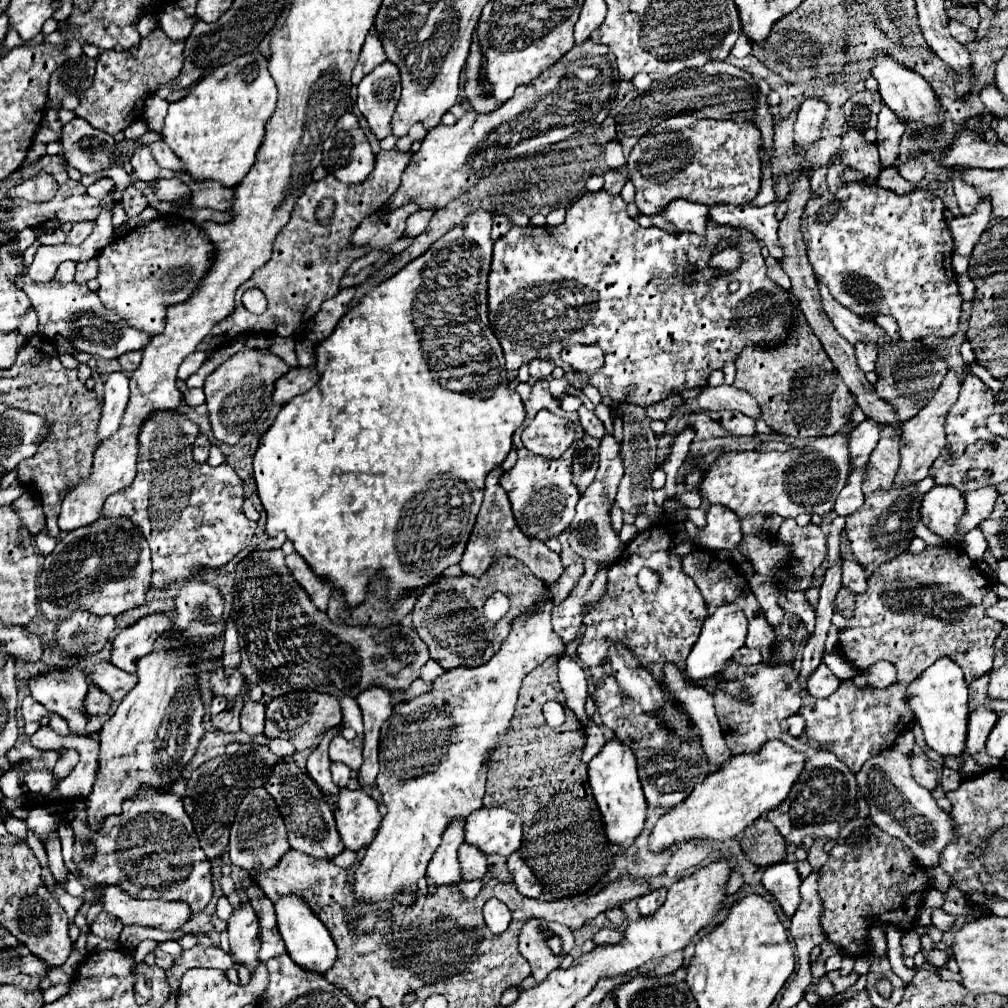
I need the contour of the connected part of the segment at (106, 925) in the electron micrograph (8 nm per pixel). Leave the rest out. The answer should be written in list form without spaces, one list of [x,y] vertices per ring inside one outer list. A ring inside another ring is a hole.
[[[101,912],[97,920],[90,925],[91,933],[99,938],[107,938],[107,940],[117,940],[121,930],[123,930],[123,924],[117,918],[107,916],[106,912]]]

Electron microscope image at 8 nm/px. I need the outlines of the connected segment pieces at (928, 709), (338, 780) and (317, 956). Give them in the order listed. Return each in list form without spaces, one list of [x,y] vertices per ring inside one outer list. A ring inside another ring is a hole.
[[[939,658],[931,668],[923,670],[907,686],[907,704],[915,714],[915,720],[923,728],[927,746],[943,756],[959,756],[965,750],[967,736],[967,684],[963,670],[949,658]]]
[[[331,764],[331,774],[333,774],[333,782],[337,786],[347,786],[347,782],[351,778],[351,768],[345,764]]]
[[[281,896],[279,900],[273,902],[273,906],[275,906],[275,914],[277,914],[277,926],[285,940],[289,956],[307,970],[315,970],[321,974],[325,970],[329,970],[337,958],[337,948],[333,944],[329,930],[319,920],[319,916],[313,914],[311,908],[307,908],[307,902],[299,900],[299,896]]]

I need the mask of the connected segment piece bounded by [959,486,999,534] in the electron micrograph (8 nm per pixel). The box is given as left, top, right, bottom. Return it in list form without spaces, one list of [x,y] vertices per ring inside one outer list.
[[[993,486],[979,488],[975,492],[969,492],[965,496],[965,500],[967,500],[967,512],[963,514],[963,520],[959,520],[959,532],[965,534],[971,528],[979,526],[979,522],[985,520],[991,514],[997,496],[999,494],[997,494],[997,490]]]

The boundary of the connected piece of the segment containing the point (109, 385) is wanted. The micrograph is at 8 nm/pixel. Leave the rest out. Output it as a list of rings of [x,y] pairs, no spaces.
[[[111,372],[105,380],[105,402],[99,422],[99,442],[109,438],[121,424],[125,406],[129,402],[129,378],[123,372]]]

